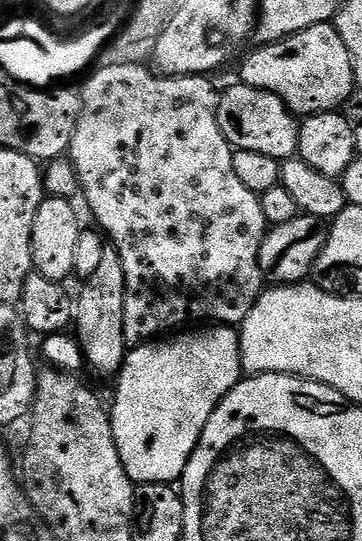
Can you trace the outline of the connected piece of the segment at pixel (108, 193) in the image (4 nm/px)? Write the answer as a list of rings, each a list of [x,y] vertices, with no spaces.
[[[122,61],[122,62],[119,62],[119,63],[116,63],[116,64],[115,64],[115,65],[111,65],[111,66],[110,66],[110,67],[103,67],[103,66],[98,66],[98,67],[97,67],[97,68],[96,68],[96,70],[97,70],[97,72],[95,72],[95,73],[94,73],[94,75],[93,75],[93,76],[91,76],[91,77],[90,77],[90,79],[89,79],[89,80],[87,80],[87,81],[86,81],[86,83],[85,83],[85,88],[83,88],[83,89],[82,89],[82,88],[80,88],[80,91],[79,91],[79,94],[80,94],[80,96],[81,96],[81,116],[80,116],[80,117],[78,117],[78,119],[77,119],[77,124],[76,124],[76,125],[75,125],[75,133],[74,133],[74,134],[73,134],[73,136],[72,136],[72,137],[71,137],[71,145],[70,145],[70,146],[69,146],[69,149],[68,149],[68,152],[67,152],[67,158],[68,158],[68,160],[69,160],[69,162],[70,162],[70,163],[72,163],[72,165],[73,165],[73,167],[74,167],[74,168],[75,168],[75,169],[76,169],[76,171],[77,171],[77,181],[78,181],[78,184],[79,184],[79,191],[80,191],[80,194],[81,194],[81,195],[82,195],[82,196],[83,196],[83,195],[84,195],[84,194],[85,194],[85,203],[86,203],[86,205],[87,205],[87,206],[89,206],[89,207],[90,207],[90,209],[91,209],[91,210],[93,210],[93,215],[94,215],[94,217],[95,217],[95,218],[97,218],[97,223],[98,223],[98,224],[97,224],[97,223],[96,223],[96,226],[97,226],[97,227],[98,227],[98,228],[100,228],[100,230],[101,230],[101,231],[102,231],[102,232],[104,232],[104,234],[105,234],[105,235],[106,235],[106,236],[107,236],[107,239],[108,239],[108,242],[109,242],[109,243],[110,243],[110,244],[111,244],[111,245],[112,245],[112,246],[113,246],[113,247],[114,247],[114,249],[115,249],[115,250],[117,250],[117,252],[118,252],[118,253],[119,253],[119,261],[120,261],[120,262],[121,262],[121,264],[122,264],[122,265],[123,265],[123,277],[124,277],[124,278],[125,278],[125,304],[124,304],[124,305],[123,305],[123,333],[124,333],[124,334],[125,334],[125,341],[126,341],[126,344],[129,344],[129,345],[140,345],[140,344],[142,344],[142,343],[147,343],[147,342],[150,342],[150,341],[153,341],[153,340],[156,340],[156,339],[157,339],[157,338],[158,338],[158,337],[161,337],[161,336],[164,336],[164,335],[165,335],[165,334],[166,334],[166,333],[169,333],[169,332],[172,332],[172,331],[173,331],[173,330],[174,330],[174,329],[177,329],[177,328],[173,328],[173,329],[172,329],[172,327],[177,327],[177,326],[179,326],[179,325],[180,325],[180,323],[189,323],[189,322],[191,322],[191,321],[192,321],[192,319],[205,319],[205,320],[201,320],[201,321],[208,321],[208,322],[209,322],[209,323],[210,323],[210,324],[213,324],[213,325],[240,325],[240,323],[242,323],[242,321],[243,321],[243,320],[244,320],[244,319],[245,319],[245,318],[246,318],[246,317],[247,317],[247,313],[251,313],[251,309],[252,309],[252,308],[253,308],[253,306],[254,306],[254,305],[256,305],[256,303],[257,303],[257,299],[258,299],[258,297],[260,297],[260,296],[261,296],[261,292],[262,292],[262,290],[263,290],[263,276],[262,276],[262,274],[261,274],[261,266],[260,266],[260,265],[259,265],[259,249],[260,249],[260,248],[261,248],[261,242],[262,242],[262,241],[264,241],[264,240],[265,240],[265,233],[266,233],[266,230],[267,230],[267,224],[266,224],[266,222],[265,222],[265,218],[264,218],[264,217],[263,217],[263,205],[262,205],[262,204],[261,204],[261,200],[260,200],[260,198],[259,198],[259,196],[257,196],[257,195],[256,195],[256,194],[255,194],[255,193],[251,193],[251,189],[247,189],[247,185],[243,185],[243,181],[239,181],[239,177],[238,177],[238,176],[237,176],[237,174],[236,174],[236,173],[235,173],[235,165],[234,165],[234,164],[233,164],[233,152],[234,152],[234,148],[232,148],[232,147],[230,147],[230,146],[229,146],[229,142],[227,142],[227,141],[226,141],[226,140],[225,140],[225,138],[224,138],[224,137],[223,137],[223,133],[222,133],[222,132],[221,132],[221,130],[220,130],[220,129],[219,129],[219,121],[218,121],[218,120],[217,120],[217,100],[218,100],[218,98],[219,98],[219,91],[218,91],[218,88],[216,88],[216,89],[215,89],[215,88],[213,88],[213,83],[212,83],[212,81],[211,81],[211,80],[209,80],[209,79],[212,79],[212,78],[209,78],[209,77],[206,77],[206,76],[205,76],[205,75],[183,75],[183,76],[180,76],[180,77],[174,77],[174,76],[171,76],[171,75],[162,75],[162,74],[160,74],[160,73],[158,73],[158,72],[157,72],[157,71],[156,71],[156,70],[153,70],[153,69],[150,69],[150,68],[149,68],[149,67],[148,67],[148,66],[146,66],[146,67],[147,67],[147,68],[145,68],[145,67],[144,67],[144,65],[143,65],[143,64],[141,64],[141,63],[128,63],[128,61]]]

